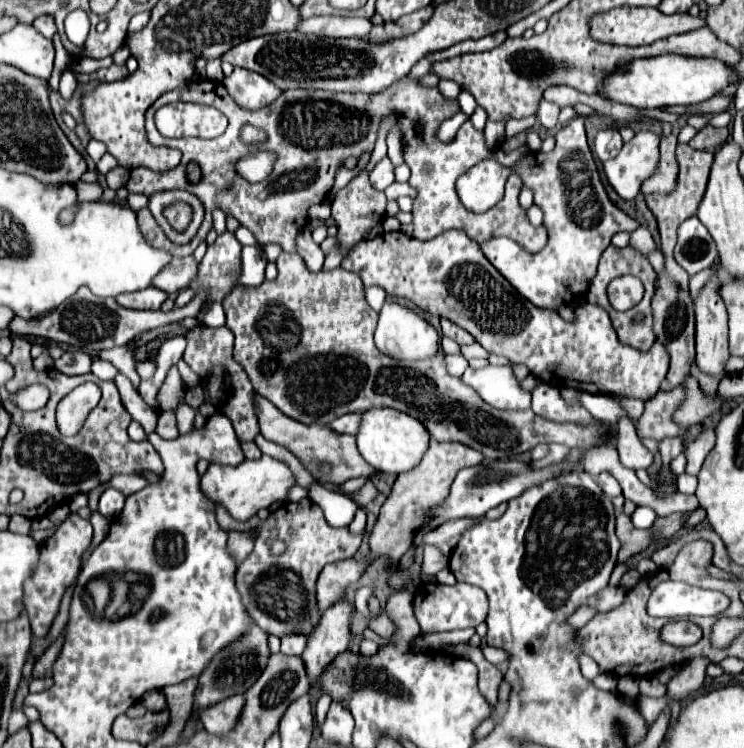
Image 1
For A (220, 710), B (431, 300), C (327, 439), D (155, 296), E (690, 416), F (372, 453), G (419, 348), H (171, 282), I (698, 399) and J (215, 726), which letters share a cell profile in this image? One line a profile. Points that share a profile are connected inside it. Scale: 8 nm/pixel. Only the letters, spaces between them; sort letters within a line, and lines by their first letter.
A J
B
C
D
E I
F
G
H

